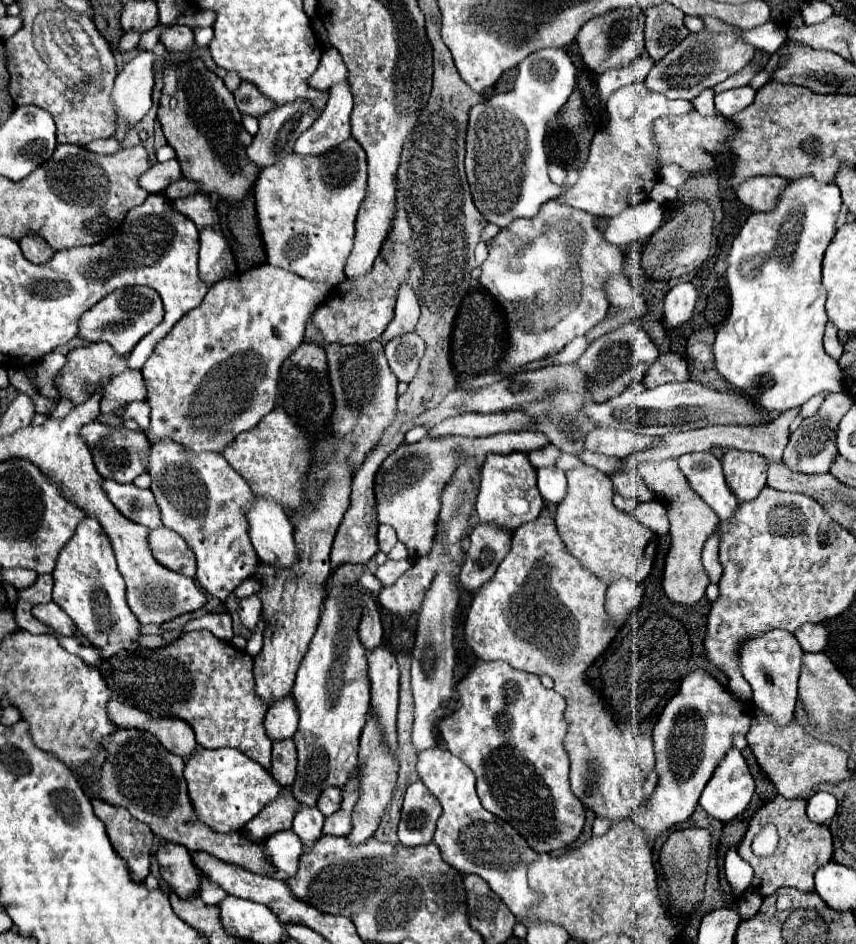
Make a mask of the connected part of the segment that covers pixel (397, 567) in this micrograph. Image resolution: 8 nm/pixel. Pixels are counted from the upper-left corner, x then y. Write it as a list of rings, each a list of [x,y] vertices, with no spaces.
[[[402,559],[402,561],[386,561],[384,565],[378,565],[376,569],[376,577],[382,581],[382,585],[392,585],[396,583],[396,579],[400,575],[404,575],[408,569],[412,567],[412,561],[410,559]]]

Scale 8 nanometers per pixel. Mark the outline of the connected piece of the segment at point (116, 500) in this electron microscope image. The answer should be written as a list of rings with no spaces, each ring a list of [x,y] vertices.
[[[102,479],[102,489],[112,505],[130,521],[146,525],[148,529],[162,527],[160,509],[150,489],[138,489],[134,483],[118,483]]]

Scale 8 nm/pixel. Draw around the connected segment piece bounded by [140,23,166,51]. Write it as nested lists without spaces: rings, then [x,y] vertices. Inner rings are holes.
[[[158,23],[154,29],[150,29],[150,31],[146,31],[146,33],[142,33],[142,39],[140,39],[140,45],[144,47],[144,49],[152,49],[156,43],[158,43],[158,39],[160,39],[160,33],[164,31],[164,27],[166,25],[162,25],[162,23]]]

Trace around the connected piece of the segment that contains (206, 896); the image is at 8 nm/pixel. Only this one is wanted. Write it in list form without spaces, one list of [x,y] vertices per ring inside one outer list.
[[[198,871],[198,875],[200,875],[200,897],[202,897],[202,901],[204,903],[208,903],[208,905],[218,905],[222,899],[224,899],[224,895],[228,895],[224,889],[220,889],[216,883],[212,883],[206,875],[202,875],[202,871]]]

